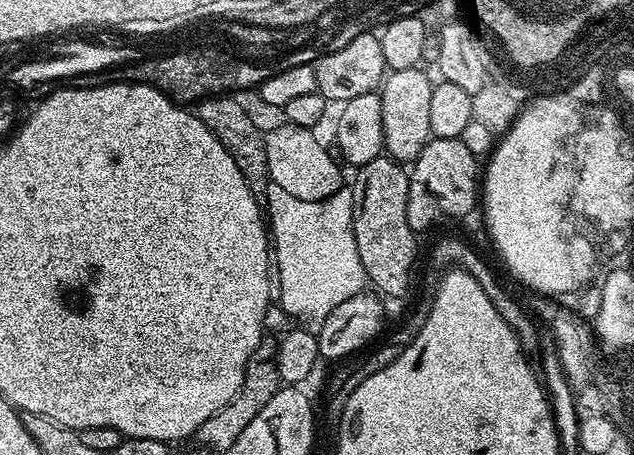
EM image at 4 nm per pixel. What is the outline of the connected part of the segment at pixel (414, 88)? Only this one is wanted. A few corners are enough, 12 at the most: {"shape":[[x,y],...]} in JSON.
{"shape":[[418,66],[381,83],[384,150],[413,163],[432,137],[435,83]]}

